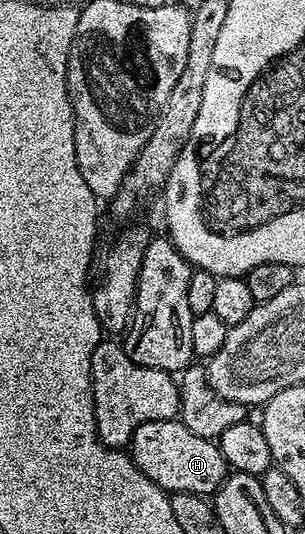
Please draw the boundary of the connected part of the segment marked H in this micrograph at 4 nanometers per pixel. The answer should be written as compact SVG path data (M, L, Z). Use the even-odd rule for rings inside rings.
M178 418L165 421L149 421L133 433L129 444L129 454L135 463L135 468L149 481L153 481L162 491L185 493L204 497L214 496L219 487L225 482L229 468L221 453L218 442L205 437L197 437Z

